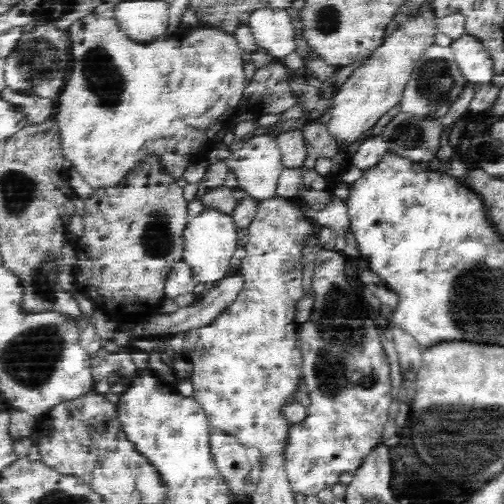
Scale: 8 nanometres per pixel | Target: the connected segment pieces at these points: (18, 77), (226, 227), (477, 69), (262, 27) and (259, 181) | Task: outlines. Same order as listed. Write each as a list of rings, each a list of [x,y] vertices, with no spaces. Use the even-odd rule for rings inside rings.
[[[54,25],[31,26],[21,34],[14,51],[5,59],[5,84],[13,90],[20,90],[24,94],[36,94],[54,100],[65,82],[66,70],[70,68],[69,40],[66,30]]]
[[[204,208],[197,216],[189,218],[183,232],[182,261],[190,268],[192,278],[197,284],[215,284],[231,273],[231,256],[240,244],[236,239],[236,231],[237,228],[231,216],[208,208]]]
[[[464,34],[457,42],[451,44],[451,48],[462,73],[474,88],[492,84],[492,78],[496,73],[484,44],[477,38]]]
[[[268,5],[253,10],[248,19],[257,49],[278,60],[296,51],[294,25],[286,9]]]
[[[266,133],[249,136],[240,148],[228,156],[225,162],[229,171],[232,171],[237,179],[237,189],[243,190],[248,197],[257,201],[276,197],[279,174],[285,167],[282,164],[281,152],[276,138]]]

